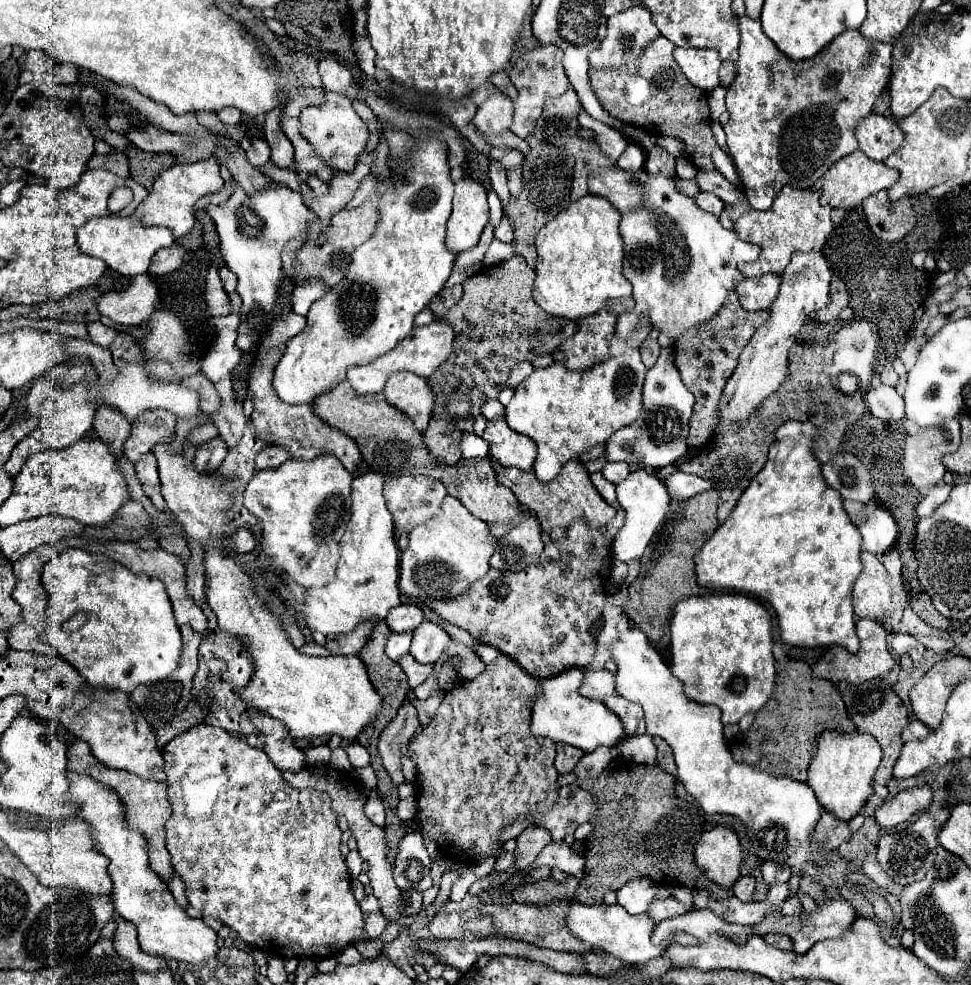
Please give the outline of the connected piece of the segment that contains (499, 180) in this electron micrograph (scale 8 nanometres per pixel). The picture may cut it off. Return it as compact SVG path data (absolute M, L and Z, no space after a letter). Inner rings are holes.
M490 163L490 183L492 183L492 189L498 193L502 205L506 205L510 199L510 193L506 185L506 171L500 167L500 163Z

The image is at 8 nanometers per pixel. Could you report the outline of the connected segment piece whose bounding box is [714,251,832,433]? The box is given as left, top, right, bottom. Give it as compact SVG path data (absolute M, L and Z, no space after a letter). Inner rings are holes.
M818 251L792 253L792 259L782 273L780 293L770 307L770 319L754 331L750 343L740 353L736 371L732 373L732 377L724 387L720 399L720 423L716 425L714 433L736 431L742 421L748 421L748 417L762 407L762 401L770 393L778 391L780 383L788 375L788 353L796 343L796 335L800 333L804 321L808 319L810 311L822 309L830 303L830 295L828 295L830 279L832 279L832 271L822 253Z

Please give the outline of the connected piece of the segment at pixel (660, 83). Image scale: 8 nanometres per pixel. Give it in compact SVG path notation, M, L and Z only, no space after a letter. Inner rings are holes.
M666 37L654 39L636 59L620 69L596 71L590 69L590 85L600 105L616 119L648 131L650 135L670 135L686 143L690 161L699 169L716 171L712 163L712 149L716 139L712 135L712 119L706 91L694 87L674 61L674 43Z

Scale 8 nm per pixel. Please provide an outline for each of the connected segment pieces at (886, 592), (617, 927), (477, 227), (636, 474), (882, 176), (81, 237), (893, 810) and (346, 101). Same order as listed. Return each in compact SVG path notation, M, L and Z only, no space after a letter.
M862 553L862 573L854 585L854 613L882 621L892 601L892 589L884 565L872 553Z
M572 899L568 903L568 913L566 913L564 925L574 937L588 943L592 949L602 949L602 951L614 955L616 959L622 959L624 963L646 963L650 959L656 959L658 955L664 953L666 945L670 943L670 941L664 941L662 945L652 945L650 933L654 929L654 923L650 921L650 917L646 913L630 915L618 903L616 905L604 905L604 903L584 905L584 903Z
M472 179L458 181L452 201L452 215L446 227L446 247L454 255L472 249L478 243L486 223L488 223L486 189Z
M638 469L638 471L632 471L624 481L620 481L616 485L616 495L618 495L618 503L624 507L626 511L626 523L624 527L618 531L618 535L614 537L612 541L612 557L614 559L620 559L620 561L632 561L632 559L638 559L642 557L644 549L648 547L652 535L656 533L658 525L664 521L666 513L668 513L668 505L670 505L670 497L666 493L666 485L646 473L644 469Z
M854 151L846 157L842 157L840 161L836 161L826 173L824 177L820 177L814 187L822 191L820 195L820 203L822 205L830 205L830 207L840 207L840 209L852 209L856 205L860 205L866 197L888 189L894 181L898 179L898 171L886 167L880 161L872 161L870 157L866 157L862 151Z
M134 215L94 217L78 229L76 237L78 237L80 251L84 251L86 255L92 255L92 257L100 257L108 267L126 275L128 279L146 273L152 255L160 247L170 247L170 243L174 243L172 231L168 231L164 227L144 227L144 225L140 225L140 219Z
M928 785L904 789L894 799L884 801L876 809L876 823L882 829L892 829L900 823L906 823L912 815L924 811L930 805L930 801L932 801L932 789Z
M326 93L320 107L304 107L300 113L302 135L316 147L316 155L338 171L352 171L358 153L364 151L368 141L368 127L352 109L352 101L346 95Z

